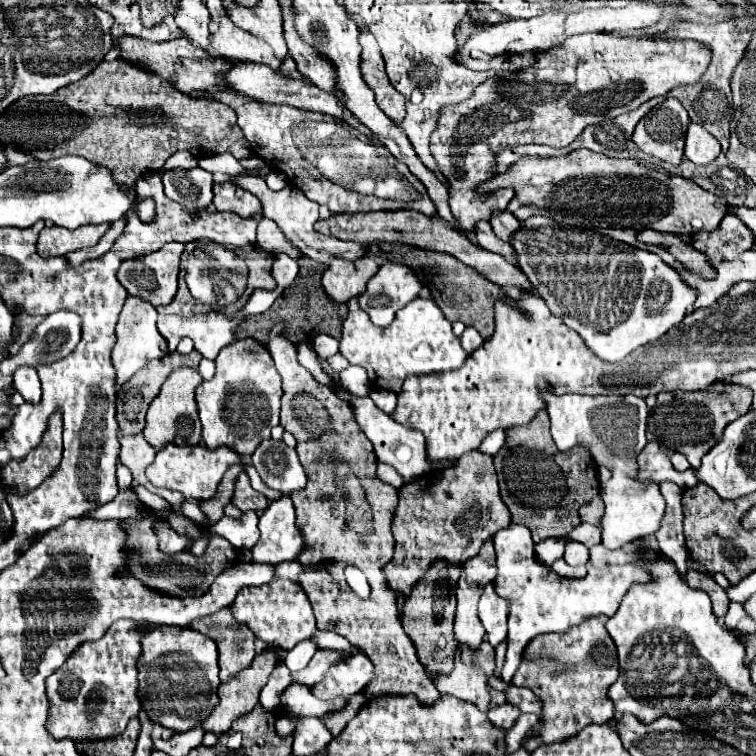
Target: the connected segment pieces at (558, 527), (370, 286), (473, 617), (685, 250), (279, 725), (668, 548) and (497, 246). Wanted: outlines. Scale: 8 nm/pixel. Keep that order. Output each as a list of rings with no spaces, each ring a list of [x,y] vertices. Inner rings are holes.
[[[541,410],[527,426],[513,426],[507,430],[507,442],[493,456],[493,464],[499,476],[501,500],[513,514],[513,522],[525,524],[531,530],[535,544],[547,538],[567,536],[581,524],[579,508],[599,494],[597,466],[593,464],[589,450],[585,446],[575,446],[569,452],[557,450],[545,410]]]
[[[381,262],[377,274],[367,282],[367,290],[359,296],[359,306],[377,326],[389,326],[405,304],[419,296],[421,284],[405,264]]]
[[[493,556],[491,560],[469,560],[461,570],[461,578],[457,580],[457,612],[455,612],[455,638],[459,644],[467,644],[469,648],[479,648],[485,636],[485,628],[477,616],[479,596],[497,574]]]
[[[643,230],[637,234],[637,238],[645,244],[655,244],[655,246],[663,246],[665,250],[669,250],[675,258],[679,258],[685,268],[693,274],[699,274],[703,278],[711,278],[713,266],[709,262],[709,258],[703,252],[697,252],[691,244],[687,244],[681,236],[673,236],[673,234],[663,234],[663,232],[653,232],[653,230]]]
[[[287,713],[285,717],[279,718],[275,724],[275,729],[278,736],[286,737],[289,735],[293,735],[298,720],[298,717],[290,713]]]
[[[662,482],[660,491],[666,502],[666,510],[663,517],[663,526],[655,534],[659,542],[659,550],[671,560],[679,572],[681,578],[685,578],[687,572],[687,548],[685,548],[685,536],[683,532],[683,509],[681,498],[683,490],[673,482]]]
[[[477,222],[475,238],[477,238],[477,244],[481,244],[481,248],[485,248],[489,252],[495,252],[495,254],[501,254],[503,258],[515,260],[513,246],[509,242],[503,242],[501,238],[497,238],[495,232],[491,230],[491,226],[487,222]]]

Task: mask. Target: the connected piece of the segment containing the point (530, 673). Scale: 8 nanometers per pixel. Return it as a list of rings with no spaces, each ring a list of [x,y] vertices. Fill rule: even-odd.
[[[593,616],[577,628],[561,634],[535,636],[529,648],[521,654],[521,664],[513,676],[513,686],[527,686],[543,704],[543,722],[539,736],[523,740],[525,750],[533,752],[539,744],[553,744],[575,736],[589,724],[605,724],[613,718],[613,702],[607,698],[607,688],[619,676],[617,648],[605,630],[605,616]]]

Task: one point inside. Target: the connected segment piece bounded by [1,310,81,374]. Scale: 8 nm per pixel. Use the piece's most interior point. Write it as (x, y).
(57, 336)

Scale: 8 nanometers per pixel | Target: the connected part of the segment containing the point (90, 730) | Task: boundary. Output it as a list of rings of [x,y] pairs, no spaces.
[[[117,620],[109,626],[105,636],[95,642],[81,644],[67,662],[55,670],[47,678],[47,696],[49,696],[49,718],[47,718],[47,730],[55,738],[71,736],[73,740],[97,740],[121,734],[129,722],[129,718],[137,716],[141,710],[139,698],[137,698],[137,660],[141,656],[141,632],[145,624],[133,622],[133,620]]]

